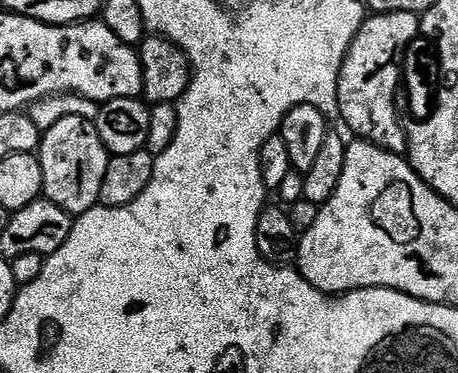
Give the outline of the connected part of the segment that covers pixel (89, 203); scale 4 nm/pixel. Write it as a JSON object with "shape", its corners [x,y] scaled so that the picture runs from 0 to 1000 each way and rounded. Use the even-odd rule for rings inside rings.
{"shape":[[[175,311],[138,314],[122,335],[94,354],[83,424],[92,442],[94,531],[127,550],[127,560],[164,582],[218,544],[223,475],[231,475],[240,418],[227,397],[207,327],[183,322]]]}

